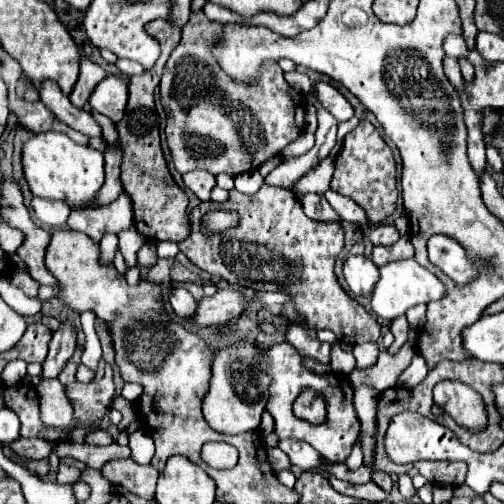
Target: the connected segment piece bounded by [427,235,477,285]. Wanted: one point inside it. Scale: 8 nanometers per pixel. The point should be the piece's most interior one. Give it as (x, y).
(444, 252)

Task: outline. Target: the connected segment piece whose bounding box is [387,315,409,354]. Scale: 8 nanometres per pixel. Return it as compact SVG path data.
M401 315L401 317L393 319L393 321L391 321L391 325L389 325L389 329L391 329L391 333L395 335L395 343L393 343L387 351L391 354L396 354L401 348L401 345L407 341L407 333L409 333L407 317L405 317L405 315Z

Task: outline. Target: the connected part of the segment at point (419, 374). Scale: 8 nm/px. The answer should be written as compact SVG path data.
M417 353L411 361L411 365L401 373L397 385L405 385L407 389L411 389L413 385L419 385L423 379L427 377L427 365L425 365L425 359Z

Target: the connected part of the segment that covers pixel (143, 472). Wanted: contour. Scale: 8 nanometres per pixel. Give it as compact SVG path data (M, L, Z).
M115 459L103 467L103 475L111 483L121 483L135 495L155 501L155 483L159 477L159 471L155 467L137 465L131 459Z

